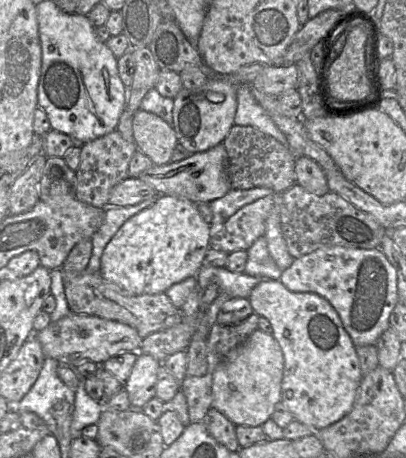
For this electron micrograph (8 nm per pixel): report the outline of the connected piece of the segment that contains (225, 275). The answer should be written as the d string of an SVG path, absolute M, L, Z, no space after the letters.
M202 266L196 274L200 291L215 282L230 297L248 298L252 289L263 280L273 280L244 273L231 272L225 267Z

